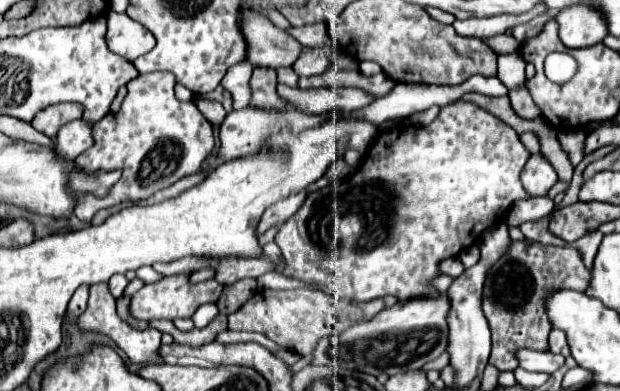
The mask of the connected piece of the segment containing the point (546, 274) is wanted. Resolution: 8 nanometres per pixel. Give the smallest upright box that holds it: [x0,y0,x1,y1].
[482,241,590,371]

